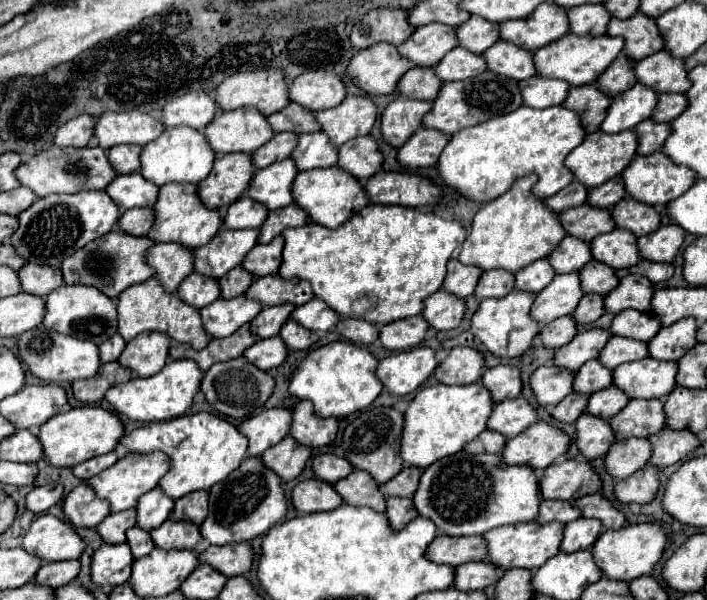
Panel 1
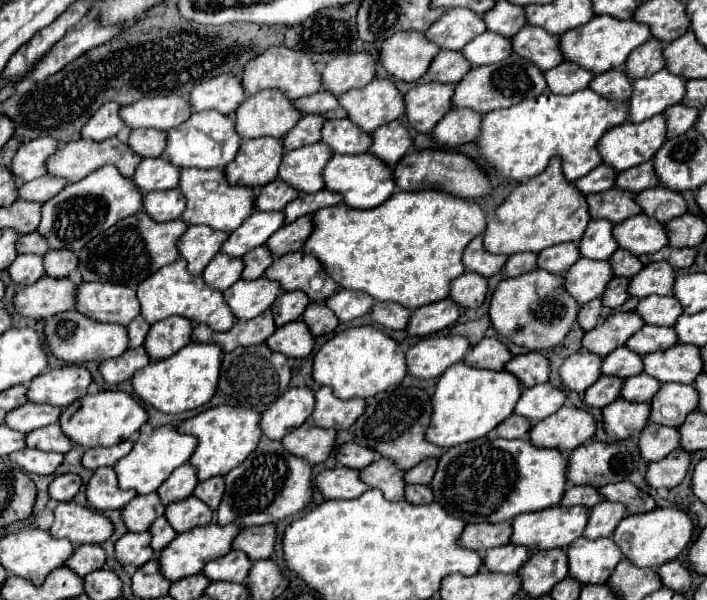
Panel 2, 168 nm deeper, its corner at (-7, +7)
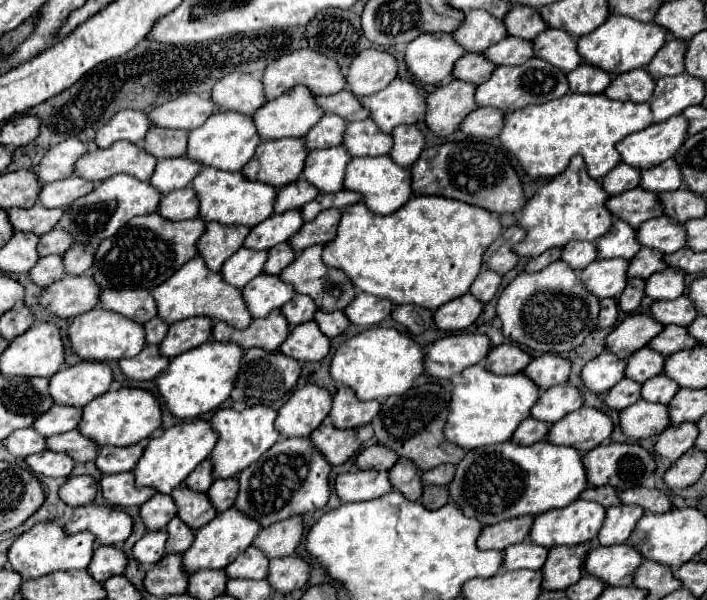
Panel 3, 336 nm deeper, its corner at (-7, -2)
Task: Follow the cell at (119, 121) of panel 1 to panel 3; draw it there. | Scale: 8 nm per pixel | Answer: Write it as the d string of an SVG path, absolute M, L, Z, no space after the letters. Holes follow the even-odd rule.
M180 95L180 99L172 99L152 109L148 119L152 127L192 131L194 127L200 127L214 111L216 105L210 99L200 99L198 95Z

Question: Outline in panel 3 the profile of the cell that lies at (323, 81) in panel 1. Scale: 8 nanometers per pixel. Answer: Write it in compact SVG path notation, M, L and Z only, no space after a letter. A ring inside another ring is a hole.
M380 49L362 51L346 71L346 89L360 97L374 95L396 77L396 61Z

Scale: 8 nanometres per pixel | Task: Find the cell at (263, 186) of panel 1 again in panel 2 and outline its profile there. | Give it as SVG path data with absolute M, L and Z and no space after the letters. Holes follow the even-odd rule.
M324 142L308 144L284 154L278 178L288 182L298 192L318 192L324 188L322 170L332 158Z

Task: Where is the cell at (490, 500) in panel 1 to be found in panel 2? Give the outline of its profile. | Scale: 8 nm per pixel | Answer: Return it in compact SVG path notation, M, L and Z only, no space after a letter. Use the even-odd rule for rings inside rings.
M478 438L476 442L466 442L464 446L454 446L448 450L438 464L436 476L432 480L434 500L440 502L448 514L462 518L470 524L474 522L504 522L512 520L524 512L538 512L560 504L566 490L568 458L554 448L536 448L530 440L504 440L504 438Z

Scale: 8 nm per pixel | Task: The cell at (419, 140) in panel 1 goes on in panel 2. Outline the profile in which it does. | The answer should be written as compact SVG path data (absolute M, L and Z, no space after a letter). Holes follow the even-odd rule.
M450 110L434 128L434 140L452 150L456 146L462 146L466 142L476 140L476 134L480 134L480 122L482 114L476 114L476 110Z

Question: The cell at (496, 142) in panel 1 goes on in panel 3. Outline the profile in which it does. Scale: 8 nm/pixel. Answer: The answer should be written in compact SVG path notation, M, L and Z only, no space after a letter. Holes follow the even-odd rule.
M568 93L564 99L544 103L540 107L524 107L504 117L498 139L508 149L532 179L556 177L568 165L572 155L582 155L592 179L602 179L610 169L620 163L614 145L626 135L648 127L648 103L612 101L606 95Z

